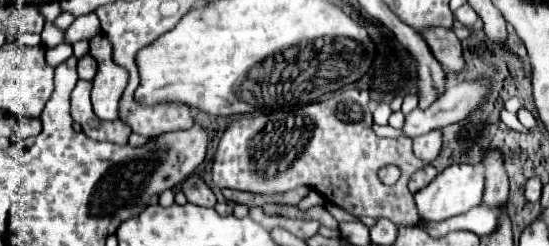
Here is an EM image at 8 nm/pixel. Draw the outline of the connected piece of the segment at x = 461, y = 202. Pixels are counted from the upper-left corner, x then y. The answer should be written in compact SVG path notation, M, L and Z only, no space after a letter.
M453 164L445 168L437 178L419 190L415 194L415 204L419 210L419 216L425 222L441 222L459 214L469 212L471 208L481 204L483 198L483 188L485 188L485 170L483 166L473 166L473 164Z

